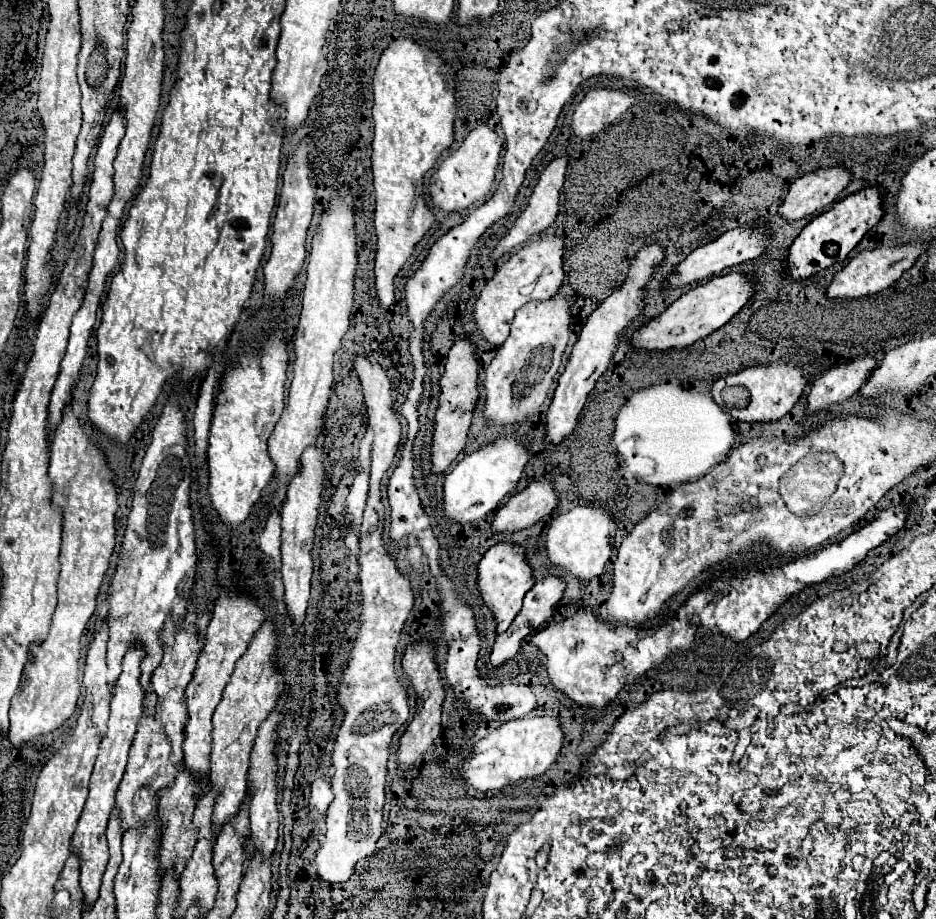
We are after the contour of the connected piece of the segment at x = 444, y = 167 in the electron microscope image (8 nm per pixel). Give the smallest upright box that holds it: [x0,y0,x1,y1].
[430,124,504,212]

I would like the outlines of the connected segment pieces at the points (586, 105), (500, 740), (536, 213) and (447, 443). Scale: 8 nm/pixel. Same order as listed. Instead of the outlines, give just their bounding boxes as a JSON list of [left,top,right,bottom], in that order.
[[572,88,636,138],[464,716,564,790],[492,154,570,258],[432,338,478,472]]

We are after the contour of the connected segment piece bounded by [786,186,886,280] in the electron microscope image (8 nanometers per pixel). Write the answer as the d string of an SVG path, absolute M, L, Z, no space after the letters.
M868 186L836 202L832 210L816 216L790 246L790 254L786 260L788 276L792 280L802 280L832 266L834 262L842 262L852 252L852 248L856 248L856 244L864 238L864 234L882 220L884 214L886 212L882 204L882 190L878 186Z

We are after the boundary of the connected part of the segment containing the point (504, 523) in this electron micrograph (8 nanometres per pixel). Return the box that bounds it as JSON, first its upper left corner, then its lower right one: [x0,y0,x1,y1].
[492,480,558,532]

